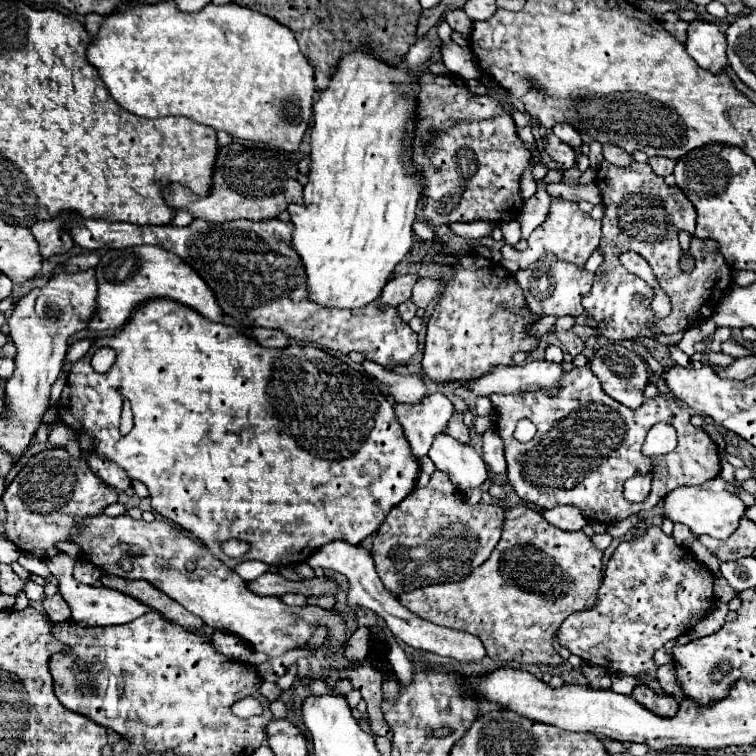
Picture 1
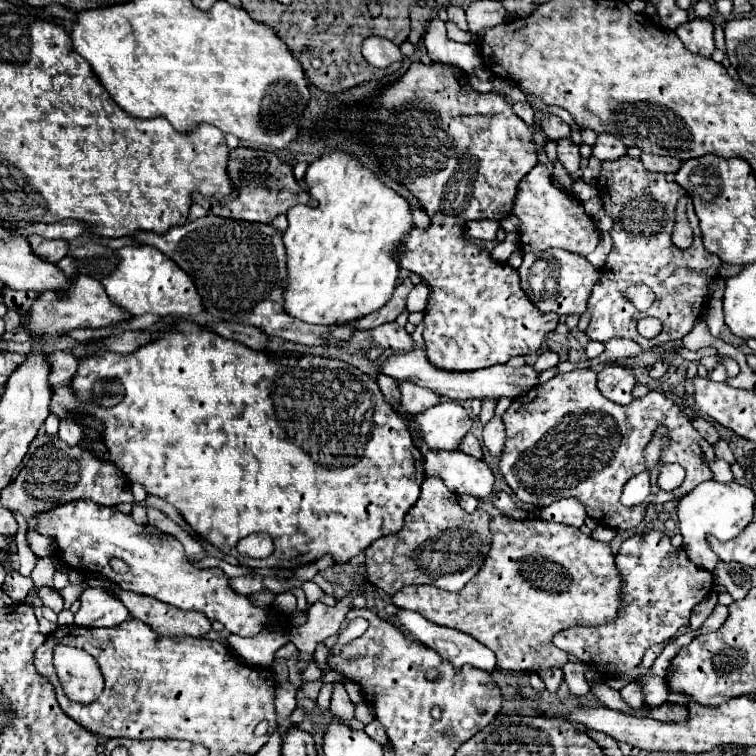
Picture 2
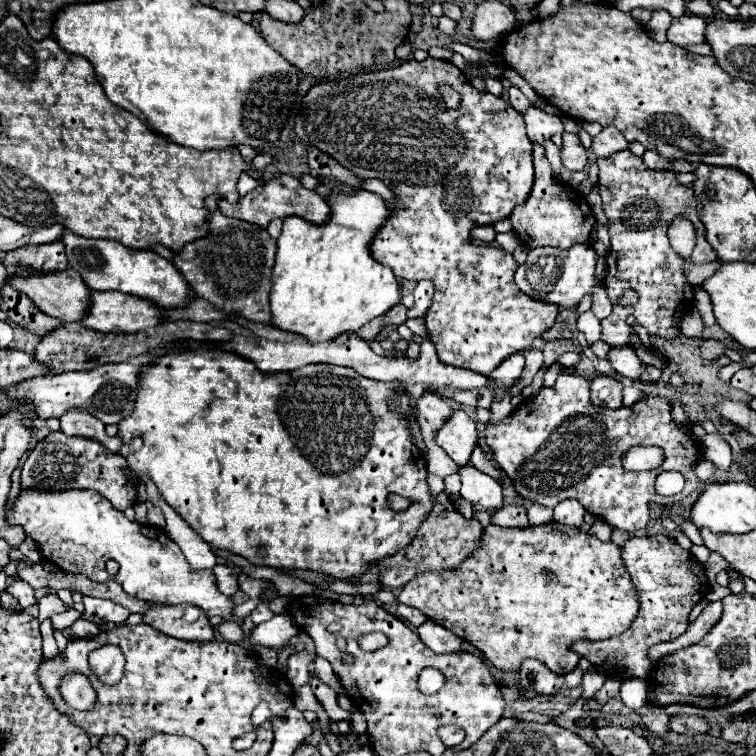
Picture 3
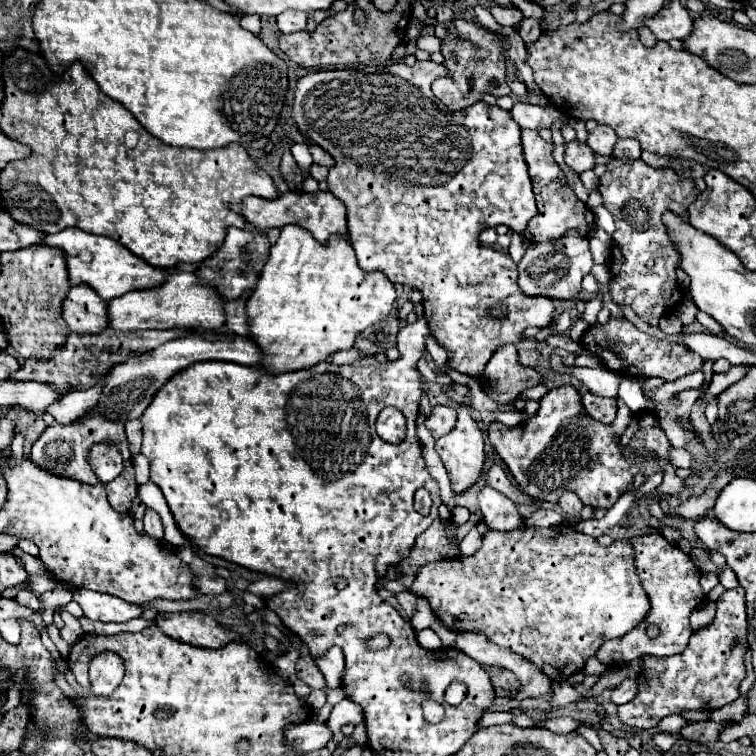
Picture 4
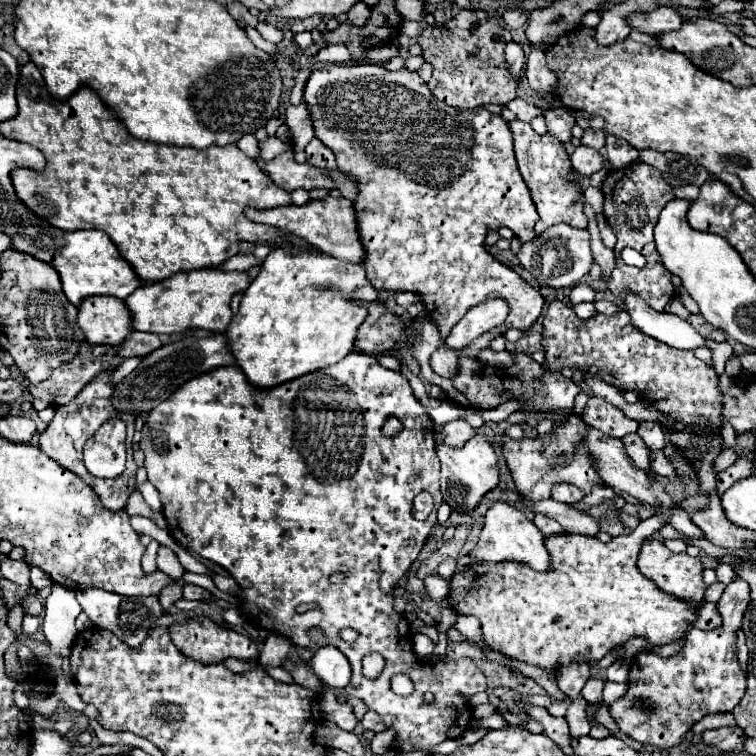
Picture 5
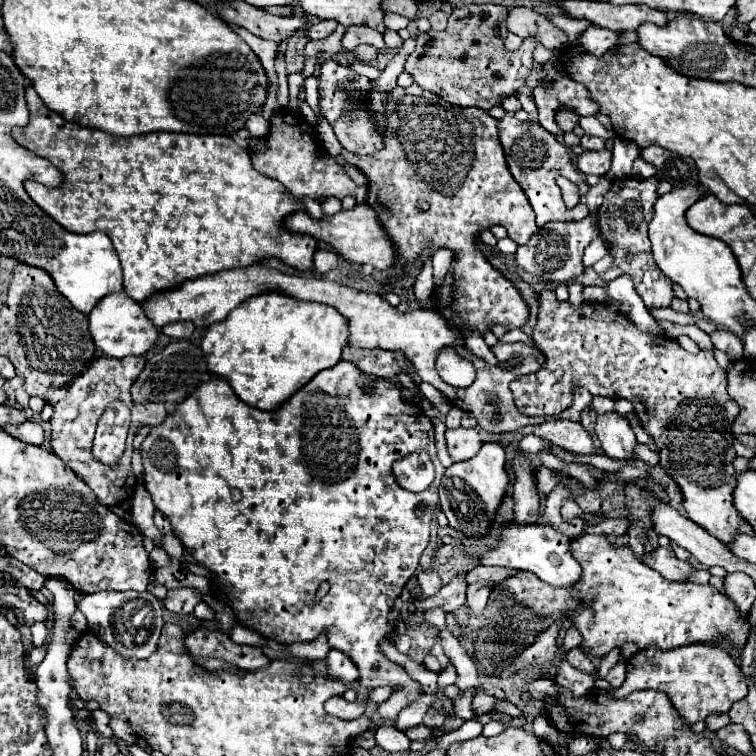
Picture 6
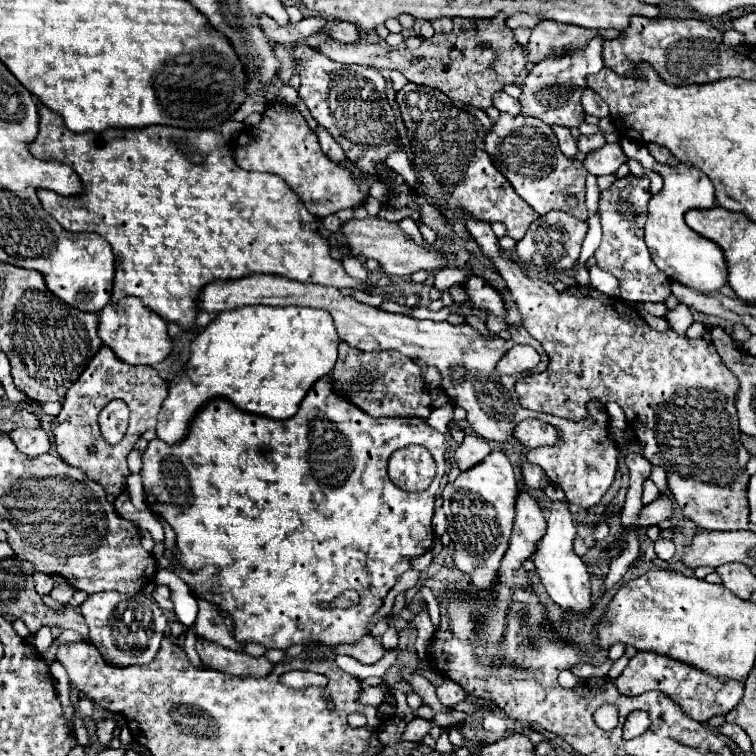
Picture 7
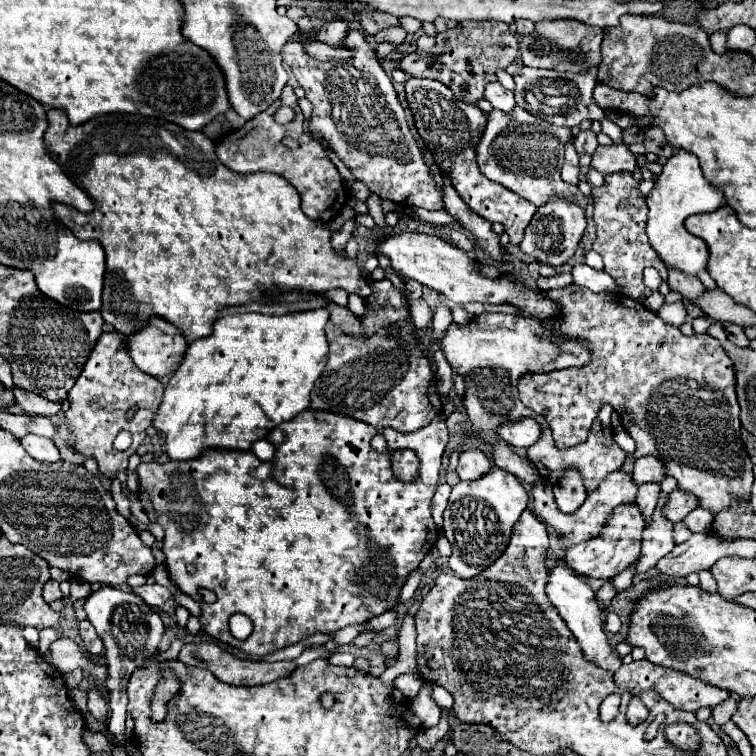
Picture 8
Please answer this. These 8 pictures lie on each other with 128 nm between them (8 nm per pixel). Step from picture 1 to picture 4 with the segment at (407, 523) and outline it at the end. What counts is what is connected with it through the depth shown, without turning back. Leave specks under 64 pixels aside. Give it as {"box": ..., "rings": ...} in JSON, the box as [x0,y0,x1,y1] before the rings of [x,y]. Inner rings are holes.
{"box":[396,518,460,576],"rings":[[[436,518],[416,540],[412,552],[408,558],[404,558],[396,568],[400,576],[416,576],[418,568],[428,562],[438,560],[452,560],[460,556],[460,540],[454,536],[448,536],[448,530],[458,530],[458,526],[452,520]]]}

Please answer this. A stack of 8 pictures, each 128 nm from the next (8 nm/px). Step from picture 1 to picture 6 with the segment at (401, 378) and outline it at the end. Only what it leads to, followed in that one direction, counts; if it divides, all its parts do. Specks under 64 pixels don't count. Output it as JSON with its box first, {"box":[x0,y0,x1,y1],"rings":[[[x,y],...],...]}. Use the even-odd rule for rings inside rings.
{"box":[446,428,482,462],"rings":[[[478,428],[446,430],[446,448],[454,462],[462,462],[462,460],[468,460],[470,456],[476,456],[480,446],[482,446],[482,440],[478,434]]]}

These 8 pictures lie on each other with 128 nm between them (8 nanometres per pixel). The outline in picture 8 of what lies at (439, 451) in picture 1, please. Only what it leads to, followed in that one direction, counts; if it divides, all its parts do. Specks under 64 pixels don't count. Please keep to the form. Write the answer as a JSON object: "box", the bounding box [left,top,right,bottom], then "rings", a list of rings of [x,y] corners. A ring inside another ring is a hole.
{"box":[546,472,622,672],"rings":[[[566,472],[566,476],[554,486],[554,496],[560,512],[574,512],[586,500],[586,490],[578,472]],[[566,562],[556,564],[550,570],[550,578],[548,578],[548,584],[546,584],[546,594],[548,594],[550,602],[556,606],[556,610],[560,612],[562,620],[566,622],[566,626],[570,628],[574,638],[580,642],[580,648],[582,648],[586,660],[596,662],[598,666],[614,672],[622,662],[620,662],[618,652],[614,652],[608,646],[608,638],[602,630],[602,618],[600,618],[600,608],[598,608],[598,602],[596,602],[596,592],[592,592],[592,588],[584,582],[584,578],[578,572],[574,572],[574,568],[570,568]]]}

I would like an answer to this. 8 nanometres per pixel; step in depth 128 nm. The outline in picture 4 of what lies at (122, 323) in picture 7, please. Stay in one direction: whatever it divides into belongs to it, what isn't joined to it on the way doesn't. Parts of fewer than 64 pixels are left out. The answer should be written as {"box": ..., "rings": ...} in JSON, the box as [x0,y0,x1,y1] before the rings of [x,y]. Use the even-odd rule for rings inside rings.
{"box":[62,284,108,334],"rings":[[[76,284],[62,302],[62,318],[78,334],[94,334],[108,326],[106,302],[88,286]]]}

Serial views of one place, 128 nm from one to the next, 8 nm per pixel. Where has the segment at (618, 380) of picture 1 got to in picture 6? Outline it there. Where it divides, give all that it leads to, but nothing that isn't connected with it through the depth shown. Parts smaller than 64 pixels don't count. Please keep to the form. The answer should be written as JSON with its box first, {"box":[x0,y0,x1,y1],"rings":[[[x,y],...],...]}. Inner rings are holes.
{"box":[596,412,636,458],"rings":[[[618,412],[600,414],[596,420],[596,436],[606,456],[610,458],[634,458],[632,448],[636,444],[634,430],[628,420]]]}

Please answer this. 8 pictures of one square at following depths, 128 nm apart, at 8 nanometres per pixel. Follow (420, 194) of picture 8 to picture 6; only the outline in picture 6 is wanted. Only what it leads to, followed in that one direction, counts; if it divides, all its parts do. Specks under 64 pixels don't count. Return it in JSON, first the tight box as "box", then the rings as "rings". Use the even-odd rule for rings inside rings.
{"box":[320,60,382,154],"rings":[[[326,60],[320,68],[320,110],[326,116],[326,120],[330,122],[330,126],[336,132],[336,138],[340,140],[340,144],[352,152],[352,154],[372,154],[378,152],[382,148],[382,140],[380,134],[376,132],[374,124],[370,122],[370,114],[364,106],[364,100],[368,96],[370,90],[370,80],[356,74],[354,70],[336,64],[334,60]]]}

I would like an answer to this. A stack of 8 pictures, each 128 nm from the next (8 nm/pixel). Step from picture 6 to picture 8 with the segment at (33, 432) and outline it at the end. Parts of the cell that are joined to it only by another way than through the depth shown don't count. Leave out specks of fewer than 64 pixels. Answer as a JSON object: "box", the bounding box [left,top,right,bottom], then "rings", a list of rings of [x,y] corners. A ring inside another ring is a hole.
{"box":[20,434,60,462],"rings":[[[26,434],[20,440],[20,444],[32,458],[36,458],[40,462],[58,462],[60,460],[60,454],[58,454],[58,450],[56,450],[56,446],[50,438],[36,436],[36,434]]]}

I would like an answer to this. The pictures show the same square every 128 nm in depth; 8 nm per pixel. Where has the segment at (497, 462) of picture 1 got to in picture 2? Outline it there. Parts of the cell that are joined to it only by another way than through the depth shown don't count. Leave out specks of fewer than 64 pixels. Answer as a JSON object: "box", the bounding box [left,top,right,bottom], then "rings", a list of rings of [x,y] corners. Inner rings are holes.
{"box":[482,416,506,458],"rings":[[[494,416],[494,418],[484,426],[482,438],[484,438],[484,446],[488,448],[488,452],[490,452],[494,458],[500,458],[500,454],[502,454],[502,450],[504,450],[504,442],[506,442],[506,432],[504,432],[502,420]]]}

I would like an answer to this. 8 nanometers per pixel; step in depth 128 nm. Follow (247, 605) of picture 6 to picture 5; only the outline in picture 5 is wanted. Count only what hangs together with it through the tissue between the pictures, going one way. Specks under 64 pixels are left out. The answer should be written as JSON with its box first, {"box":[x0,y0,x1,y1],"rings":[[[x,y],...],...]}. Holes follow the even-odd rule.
{"box":[140,352,486,754],"rings":[[[350,352],[344,360],[340,360],[338,364],[334,366],[328,366],[328,368],[322,368],[322,370],[314,370],[314,372],[308,372],[300,378],[294,378],[286,384],[278,384],[278,388],[258,388],[258,386],[252,386],[244,372],[236,366],[226,366],[226,368],[214,368],[206,374],[200,374],[192,380],[188,380],[186,384],[182,384],[176,392],[170,394],[168,400],[164,400],[162,404],[158,404],[146,418],[146,424],[142,428],[142,440],[140,440],[140,450],[144,452],[146,460],[144,460],[144,466],[146,466],[146,472],[148,472],[148,482],[152,482],[156,486],[156,490],[160,492],[160,498],[162,498],[162,506],[164,506],[164,516],[168,520],[168,530],[170,534],[190,552],[196,552],[200,554],[202,558],[208,558],[212,560],[214,564],[220,564],[224,566],[232,576],[234,580],[240,584],[242,588],[242,594],[238,596],[240,600],[240,606],[242,610],[246,612],[244,618],[252,624],[252,626],[258,626],[258,628],[264,628],[264,630],[270,630],[274,634],[280,634],[280,636],[286,636],[288,640],[292,640],[294,644],[298,644],[300,648],[306,648],[310,652],[318,652],[322,646],[326,644],[334,644],[348,660],[350,660],[350,666],[352,666],[352,680],[350,680],[350,686],[346,686],[346,694],[348,696],[356,696],[360,698],[368,710],[374,710],[380,720],[386,724],[386,728],[392,728],[396,732],[394,740],[392,740],[392,750],[396,752],[412,752],[412,750],[420,750],[420,752],[426,752],[426,754],[432,754],[432,750],[444,742],[444,740],[452,740],[452,738],[460,738],[468,728],[470,728],[470,722],[472,722],[472,710],[470,710],[470,704],[468,704],[468,696],[476,694],[476,692],[486,692],[486,676],[484,672],[470,660],[470,658],[462,658],[462,660],[456,660],[456,662],[450,662],[450,660],[440,660],[438,664],[430,660],[420,660],[414,652],[414,646],[412,646],[412,640],[404,640],[402,638],[402,630],[400,630],[400,622],[402,622],[402,614],[398,614],[392,606],[392,588],[396,586],[396,582],[408,572],[408,568],[412,566],[412,562],[418,558],[422,546],[426,544],[426,538],[430,536],[430,530],[436,522],[436,510],[440,508],[440,500],[442,500],[442,492],[440,492],[440,462],[438,462],[438,456],[434,452],[434,424],[430,420],[430,416],[426,414],[424,406],[416,400],[414,396],[414,390],[410,388],[410,382],[408,378],[400,372],[400,370],[390,370],[390,368],[384,368],[378,364],[378,360],[372,356],[372,354],[362,354],[362,352]],[[388,414],[394,414],[400,418],[400,422],[404,424],[404,430],[394,436],[394,438],[386,438],[380,434],[380,426],[384,422],[384,418]],[[422,490],[428,490],[432,496],[434,496],[434,510],[430,512],[430,516],[420,522],[412,516],[412,500],[416,494],[420,494]],[[334,572],[344,572],[346,574],[346,580],[340,582],[340,584],[332,584],[328,578],[330,574]],[[312,626],[318,626],[326,632],[326,638],[322,642],[312,642],[308,636],[306,636],[306,630],[312,628]],[[342,628],[354,628],[360,632],[360,638],[356,642],[344,642],[340,638],[340,630]],[[370,652],[378,652],[384,656],[386,660],[386,668],[384,672],[370,680],[362,674],[362,658]],[[392,674],[408,674],[414,682],[414,694],[410,694],[408,698],[402,698],[398,694],[394,694],[390,690],[390,678]],[[424,692],[432,692],[434,698],[436,698],[436,704],[428,706],[424,704],[422,700],[422,694]]]}

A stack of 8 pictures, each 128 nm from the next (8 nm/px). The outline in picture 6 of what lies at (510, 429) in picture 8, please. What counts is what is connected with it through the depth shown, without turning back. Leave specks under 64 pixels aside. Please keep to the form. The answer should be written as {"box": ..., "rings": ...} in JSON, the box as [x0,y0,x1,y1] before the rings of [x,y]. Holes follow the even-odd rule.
{"box":[534,420,594,456],"rings":[[[550,420],[540,424],[534,430],[536,436],[550,440],[554,446],[560,446],[564,450],[570,450],[574,454],[584,454],[584,456],[594,456],[594,438],[592,434],[580,424],[580,422],[570,422],[570,420]]]}

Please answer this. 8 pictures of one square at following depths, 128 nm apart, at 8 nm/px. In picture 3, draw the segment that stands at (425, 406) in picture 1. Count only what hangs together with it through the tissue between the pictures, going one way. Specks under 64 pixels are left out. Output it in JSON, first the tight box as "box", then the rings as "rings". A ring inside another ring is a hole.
{"box":[434,410,478,464],"rings":[[[454,410],[454,414],[436,432],[434,442],[458,464],[468,464],[470,454],[478,442],[476,424],[464,410]]]}

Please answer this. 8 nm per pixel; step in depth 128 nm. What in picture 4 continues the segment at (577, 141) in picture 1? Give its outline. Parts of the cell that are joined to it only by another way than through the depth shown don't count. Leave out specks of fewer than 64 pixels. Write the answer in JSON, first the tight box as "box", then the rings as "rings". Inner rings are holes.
{"box":[510,102,576,142],"rings":[[[518,102],[518,104],[514,104],[514,110],[510,110],[510,114],[514,116],[514,120],[522,128],[534,128],[534,130],[550,128],[552,130],[558,124],[558,128],[560,128],[566,142],[576,138],[576,132],[570,126],[570,122],[564,120],[562,112],[554,106],[532,106],[532,104]]]}

